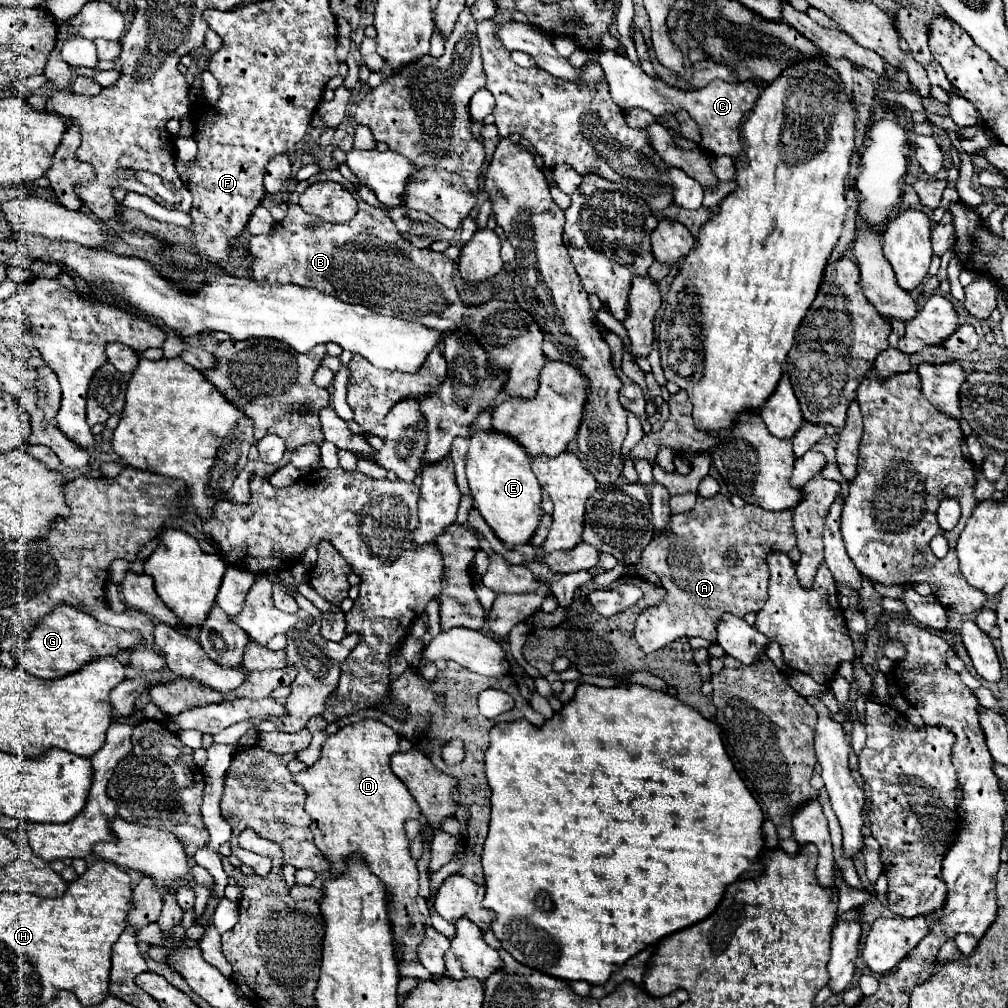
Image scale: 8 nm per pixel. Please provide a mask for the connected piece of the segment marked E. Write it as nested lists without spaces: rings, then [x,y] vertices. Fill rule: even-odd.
[[[478,432],[470,438],[470,450],[466,458],[466,476],[474,496],[474,506],[492,528],[496,538],[508,548],[528,544],[542,518],[540,484],[530,468],[530,456],[526,450],[508,436],[498,432]]]

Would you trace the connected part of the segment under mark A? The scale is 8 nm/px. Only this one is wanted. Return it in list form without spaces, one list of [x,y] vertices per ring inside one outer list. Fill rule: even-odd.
[[[718,494],[714,498],[698,496],[694,510],[684,514],[672,514],[664,532],[660,532],[660,536],[656,536],[646,546],[638,562],[638,568],[650,568],[652,572],[656,572],[660,578],[660,586],[666,590],[666,598],[658,606],[650,606],[638,616],[634,638],[640,644],[640,648],[646,654],[650,654],[664,648],[666,644],[674,642],[680,636],[700,636],[716,640],[716,620],[720,620],[722,614],[732,612],[734,616],[744,618],[748,612],[760,612],[766,602],[768,576],[770,576],[766,558],[770,552],[784,552],[794,564],[798,564],[800,560],[800,550],[796,548],[796,534],[790,510],[768,512],[758,506],[734,508],[724,494]],[[728,550],[738,552],[736,564],[728,562]]]

